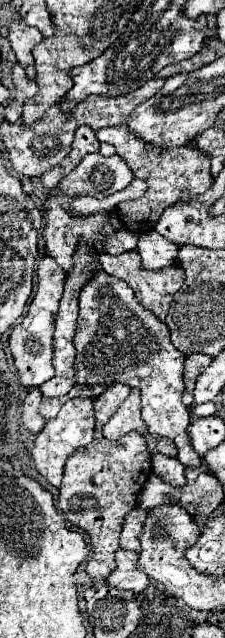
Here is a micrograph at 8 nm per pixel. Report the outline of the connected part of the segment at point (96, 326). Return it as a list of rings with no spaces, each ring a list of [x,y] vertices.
[[[98,270],[96,276],[82,288],[80,292],[80,316],[78,316],[78,330],[74,336],[74,346],[78,350],[76,354],[76,380],[78,384],[88,384],[88,386],[98,386],[98,384],[126,384],[130,388],[140,390],[141,417],[148,432],[154,438],[170,438],[176,448],[178,448],[178,460],[184,466],[198,468],[202,466],[202,458],[194,452],[190,438],[186,434],[186,428],[190,424],[190,410],[182,404],[182,392],[184,392],[184,360],[186,356],[174,348],[170,342],[170,332],[164,322],[160,322],[150,310],[146,310],[142,304],[136,302],[134,292],[124,280],[112,278],[106,272]]]

